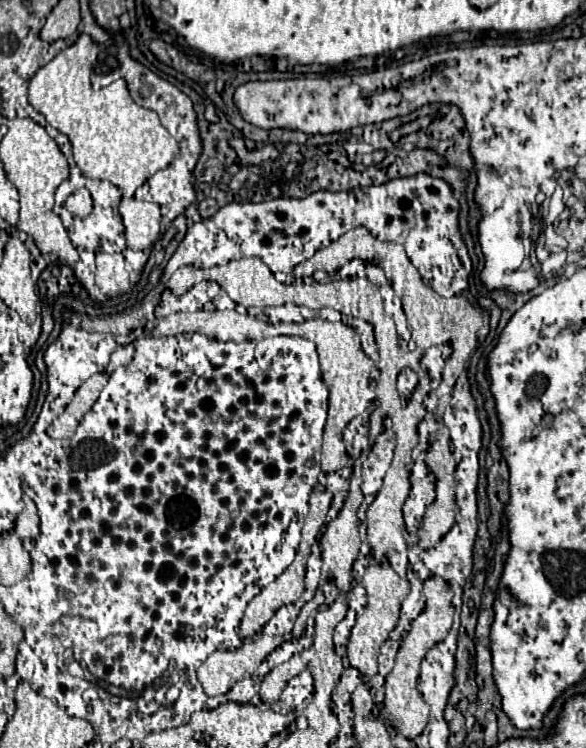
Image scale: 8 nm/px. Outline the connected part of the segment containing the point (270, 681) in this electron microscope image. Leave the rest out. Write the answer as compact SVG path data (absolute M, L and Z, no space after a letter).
M289 661L273 668L261 682L260 698L264 703L274 704L279 700L279 692L286 687L287 682L296 675L296 661Z

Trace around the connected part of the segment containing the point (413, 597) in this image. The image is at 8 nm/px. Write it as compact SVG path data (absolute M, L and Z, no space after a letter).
M406 575L406 578L411 583L411 591L402 602L400 612L410 612L410 617L418 617L425 607L423 582L417 575Z

